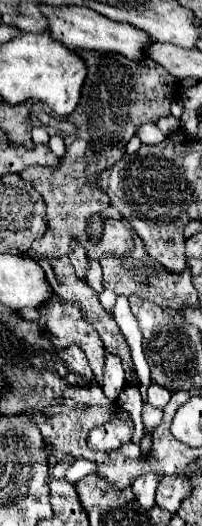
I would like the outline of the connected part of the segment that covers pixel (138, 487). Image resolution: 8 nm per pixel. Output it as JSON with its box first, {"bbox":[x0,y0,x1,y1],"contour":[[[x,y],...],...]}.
{"bbox":[131,473,163,509],"contour":[[[149,473],[145,477],[137,477],[137,481],[133,481],[131,489],[135,493],[135,499],[137,503],[143,507],[143,509],[151,509],[155,505],[155,489],[159,485],[163,475],[159,473]]]}

